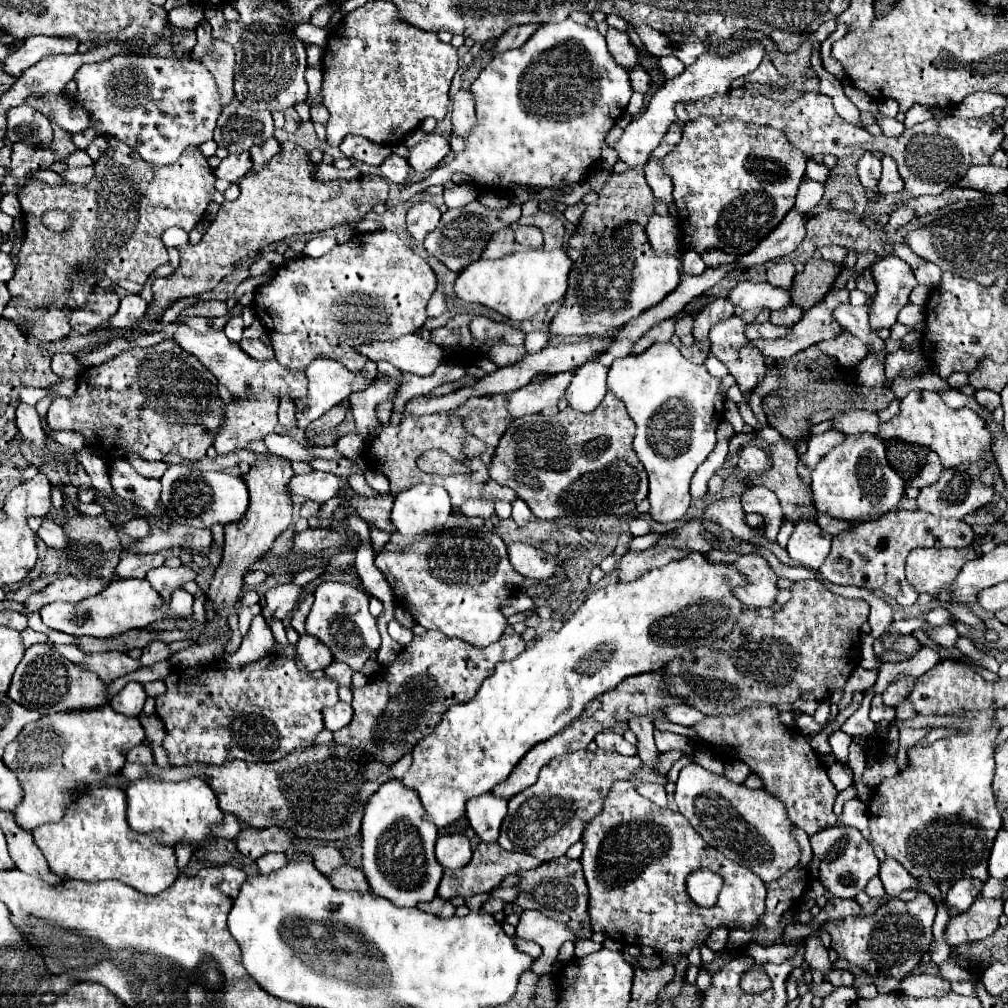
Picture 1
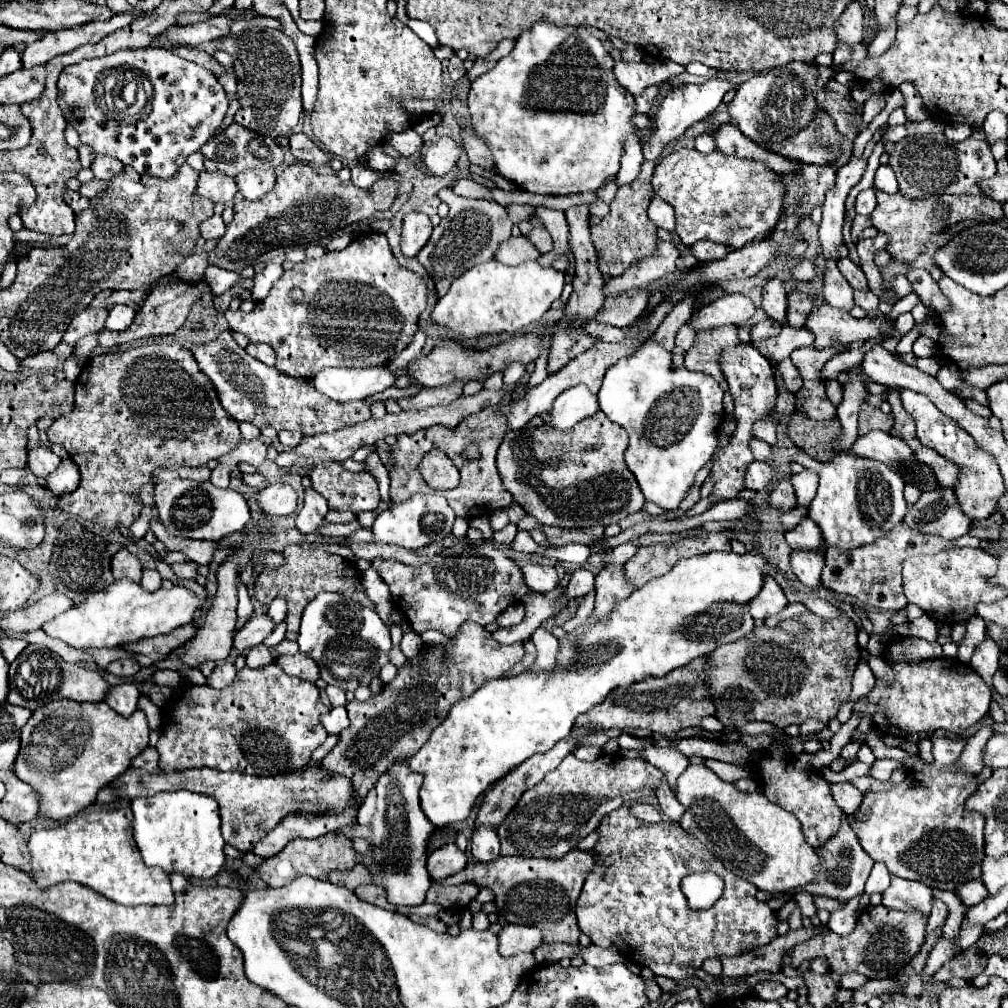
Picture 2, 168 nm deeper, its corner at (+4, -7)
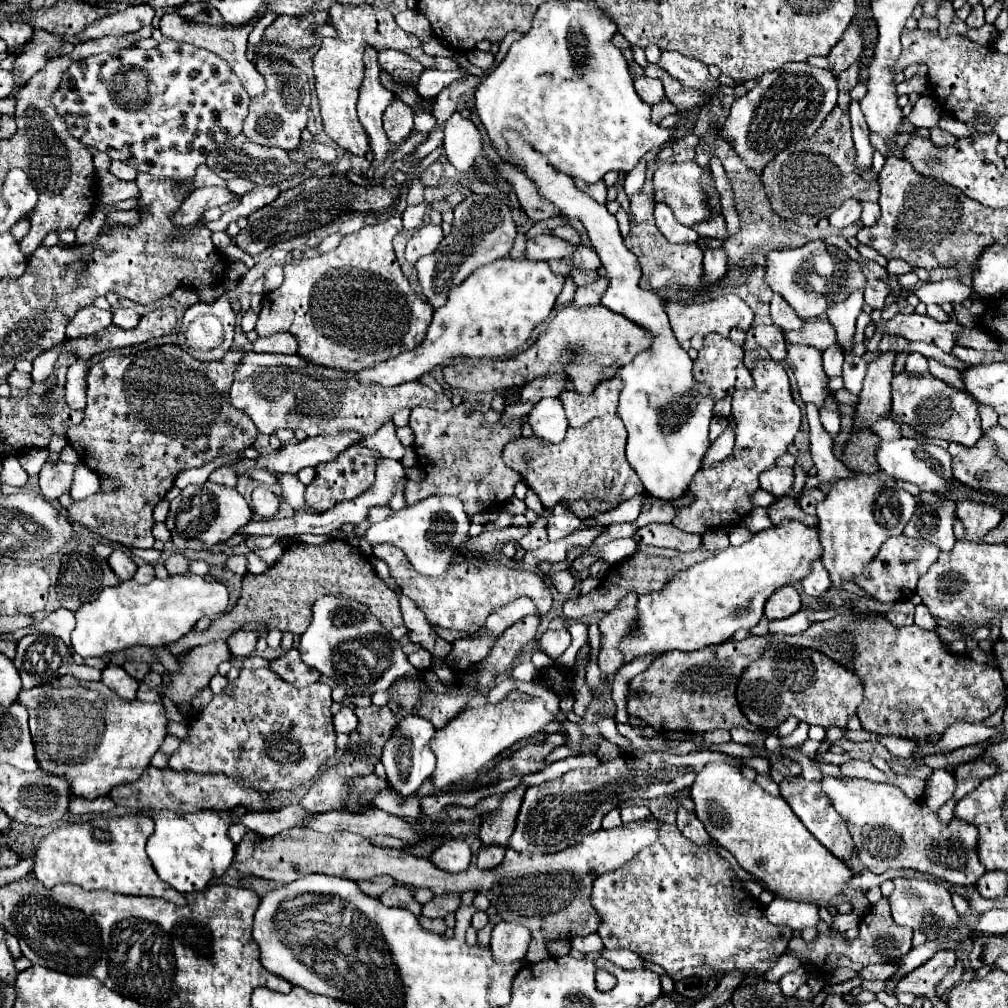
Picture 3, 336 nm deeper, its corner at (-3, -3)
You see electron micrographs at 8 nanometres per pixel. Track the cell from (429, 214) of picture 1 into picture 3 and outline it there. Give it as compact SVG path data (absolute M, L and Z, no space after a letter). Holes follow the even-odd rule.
M428 223L428 225L416 229L416 233L410 237L410 241L406 245L406 259L410 263L416 263L422 255L436 251L442 237L444 237L442 227L434 225L434 223Z

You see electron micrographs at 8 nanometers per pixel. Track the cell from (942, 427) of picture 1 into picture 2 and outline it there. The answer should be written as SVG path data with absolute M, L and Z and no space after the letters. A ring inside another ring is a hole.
M899 389L899 397L901 397L903 409L913 417L913 421L917 425L917 439L923 445L935 449L937 453L941 453L943 457L951 459L953 463L957 463L961 467L961 475L955 485L955 495L957 495L957 501L961 503L961 511L965 511L965 515L971 519L973 525L977 525L979 521L983 521L991 513L995 513L997 501L1005 493L1005 485L1003 485L1001 473L999 473L993 457L987 455L985 451L981 451L975 445L973 437L969 437L969 433L963 431L953 419L945 417L933 405L933 401L929 397L925 397L921 393L913 393L909 389Z

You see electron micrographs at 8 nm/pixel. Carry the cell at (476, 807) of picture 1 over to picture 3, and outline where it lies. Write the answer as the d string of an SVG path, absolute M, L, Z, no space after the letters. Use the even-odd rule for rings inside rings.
M482 845L478 851L478 867L480 869L492 869L504 859L506 847L500 845Z

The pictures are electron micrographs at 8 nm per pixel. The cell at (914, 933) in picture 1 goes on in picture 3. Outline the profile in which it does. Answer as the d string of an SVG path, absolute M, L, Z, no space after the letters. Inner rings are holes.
M882 897L872 909L860 919L860 935L856 939L838 939L830 929L824 933L818 933L814 941L804 941L802 937L792 937L788 949L802 953L819 973L828 974L834 967L850 967L854 971L860 971L874 963L896 963L902 959L912 947L912 929L900 927L894 923L888 907L888 899Z

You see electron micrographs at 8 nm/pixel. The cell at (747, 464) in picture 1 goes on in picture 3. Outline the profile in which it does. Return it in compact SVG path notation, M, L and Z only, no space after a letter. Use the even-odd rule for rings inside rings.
M772 467L768 471L764 471L760 475L760 487L776 497L786 495L792 489L794 483L794 473L792 469L784 469L784 467Z

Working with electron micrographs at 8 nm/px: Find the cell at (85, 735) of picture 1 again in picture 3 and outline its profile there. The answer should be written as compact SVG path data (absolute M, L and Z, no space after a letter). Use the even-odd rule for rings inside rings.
M66 675L64 679L56 679L52 683L46 683L44 687L36 687L36 689L28 689L28 691L20 691L18 695L18 701L24 703L28 707L28 713L30 713L30 733L32 733L32 741L34 741L34 749L36 749L36 761L38 761L38 767L52 773L52 775L58 775L62 779L66 779L70 783L70 797L80 797L80 799L98 799L100 795L108 795L112 787L116 785L122 785L122 783L132 783L136 777L140 777L140 771L150 763L152 755L158 751L158 747L162 745L164 737L166 737L166 715L164 715L164 707L162 703L142 703L138 699L134 701L124 701L124 699L118 699L118 695L114 691L110 691L104 683L84 683L84 681L78 681L78 679L72 679L70 675Z

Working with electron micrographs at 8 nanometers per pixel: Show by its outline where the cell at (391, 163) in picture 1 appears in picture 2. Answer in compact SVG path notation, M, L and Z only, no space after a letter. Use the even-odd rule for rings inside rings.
M377 143L377 147L369 147L369 151L365 153L367 155L367 165L371 169L377 169L377 171L391 171L395 167L395 159L389 157L385 151L383 151L383 145Z

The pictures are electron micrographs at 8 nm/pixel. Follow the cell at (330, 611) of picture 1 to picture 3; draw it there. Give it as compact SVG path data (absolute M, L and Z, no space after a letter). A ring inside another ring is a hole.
M324 595L314 603L312 613L312 623L302 635L302 661L334 679L350 697L388 689L400 675L418 675L418 669L402 653L400 643L364 603L340 595Z

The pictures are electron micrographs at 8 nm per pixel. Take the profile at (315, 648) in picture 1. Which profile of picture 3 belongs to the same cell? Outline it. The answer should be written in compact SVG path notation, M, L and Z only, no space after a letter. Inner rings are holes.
M290 649L282 657L270 661L270 667L282 679L286 679L288 683L294 683L296 687L304 687L304 685L310 685L310 683L320 679L320 671L304 665L304 661L300 659L300 651L298 649Z

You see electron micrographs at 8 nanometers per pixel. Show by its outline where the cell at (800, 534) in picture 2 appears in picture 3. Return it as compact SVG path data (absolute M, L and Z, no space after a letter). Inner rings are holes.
M784 497L780 501L776 501L770 509L768 509L768 515L772 519L772 523L778 527L782 521L800 521L804 523L806 527L818 527L818 519L816 515L806 515L800 511L800 507L794 503L792 497Z

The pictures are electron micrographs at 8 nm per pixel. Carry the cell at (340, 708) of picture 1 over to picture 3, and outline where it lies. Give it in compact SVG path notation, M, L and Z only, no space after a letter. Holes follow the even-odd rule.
M342 707L336 715L334 715L334 729L336 733L352 733L358 727L358 717L354 715L354 711L350 707Z

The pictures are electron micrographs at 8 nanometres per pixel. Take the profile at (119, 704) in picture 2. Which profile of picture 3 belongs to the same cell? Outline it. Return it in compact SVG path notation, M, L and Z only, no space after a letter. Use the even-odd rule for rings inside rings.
M106 665L106 669L102 671L102 683L106 687L110 687L120 699L126 699L126 701L134 701L136 699L138 681L134 677L130 677L118 665Z

